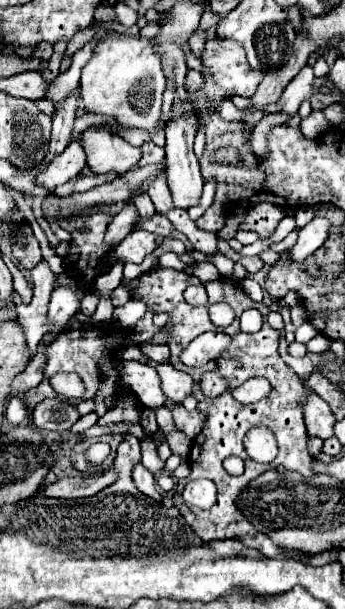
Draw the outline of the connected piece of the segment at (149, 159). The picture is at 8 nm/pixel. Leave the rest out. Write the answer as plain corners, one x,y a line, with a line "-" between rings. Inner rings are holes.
145,141
141,145
141,161
139,165
153,165
153,163
161,163
165,159
165,151
161,147
157,147
153,141

